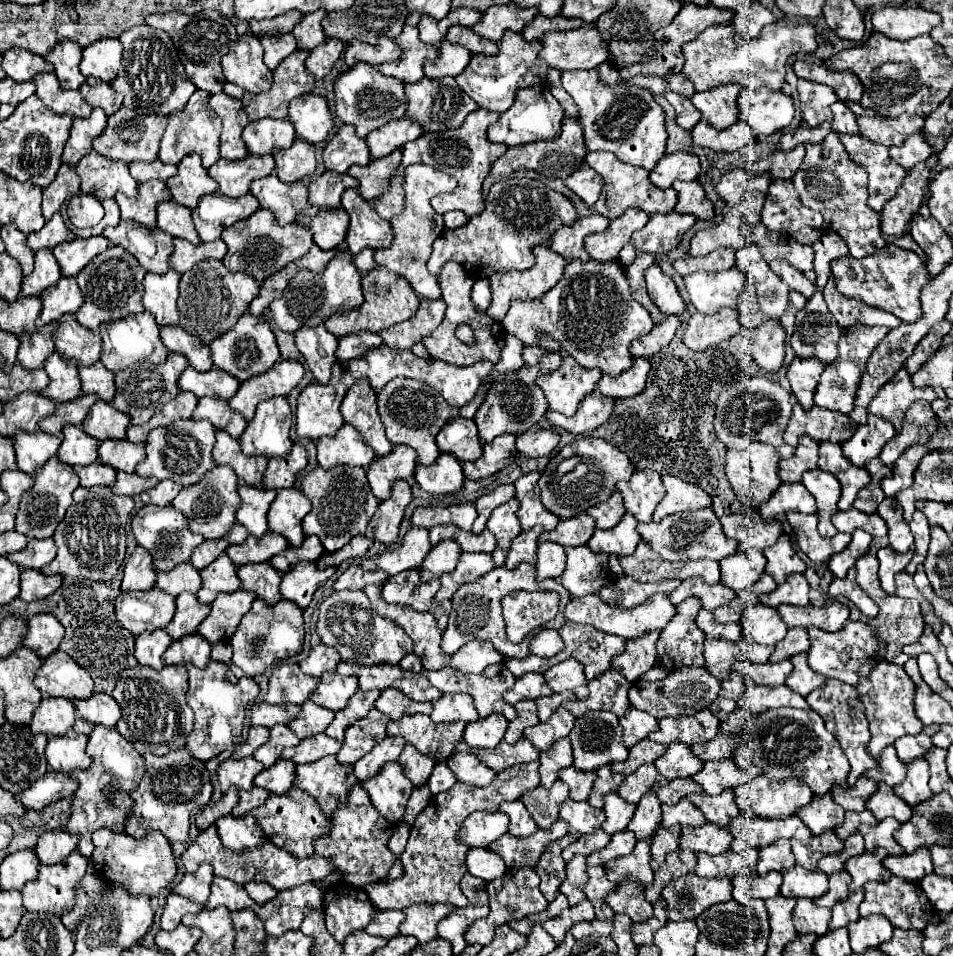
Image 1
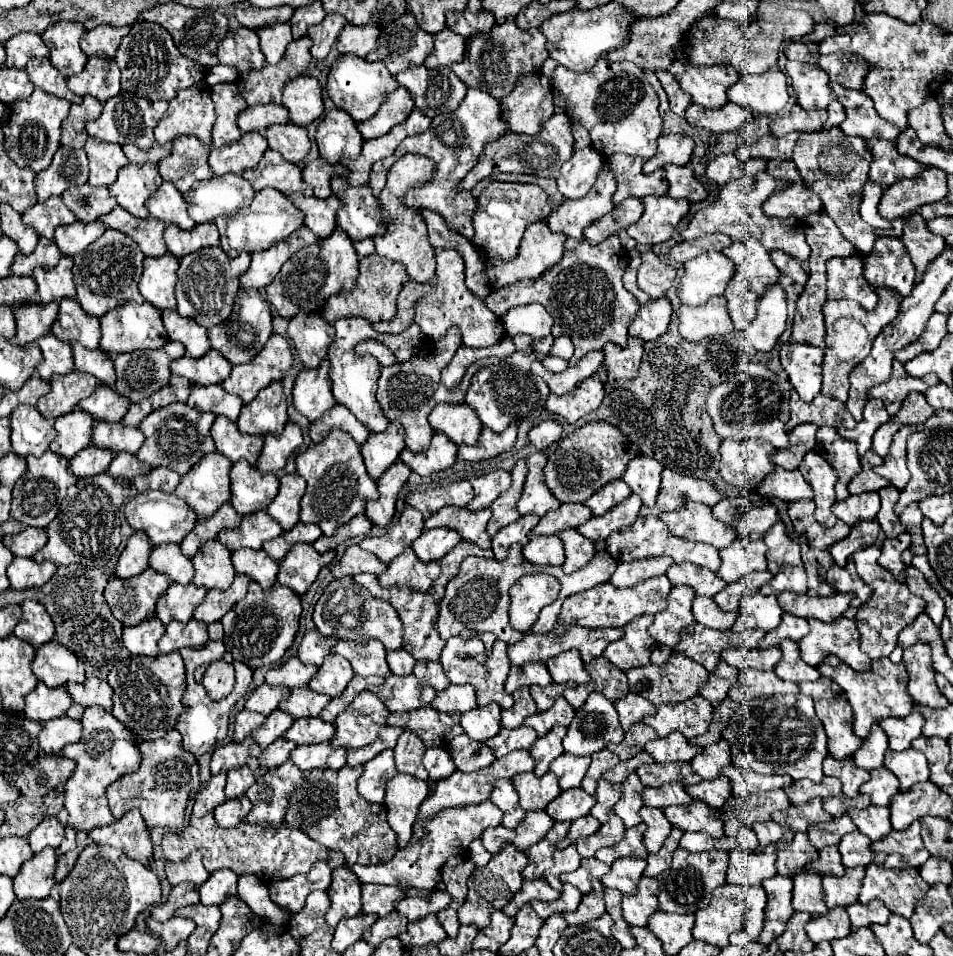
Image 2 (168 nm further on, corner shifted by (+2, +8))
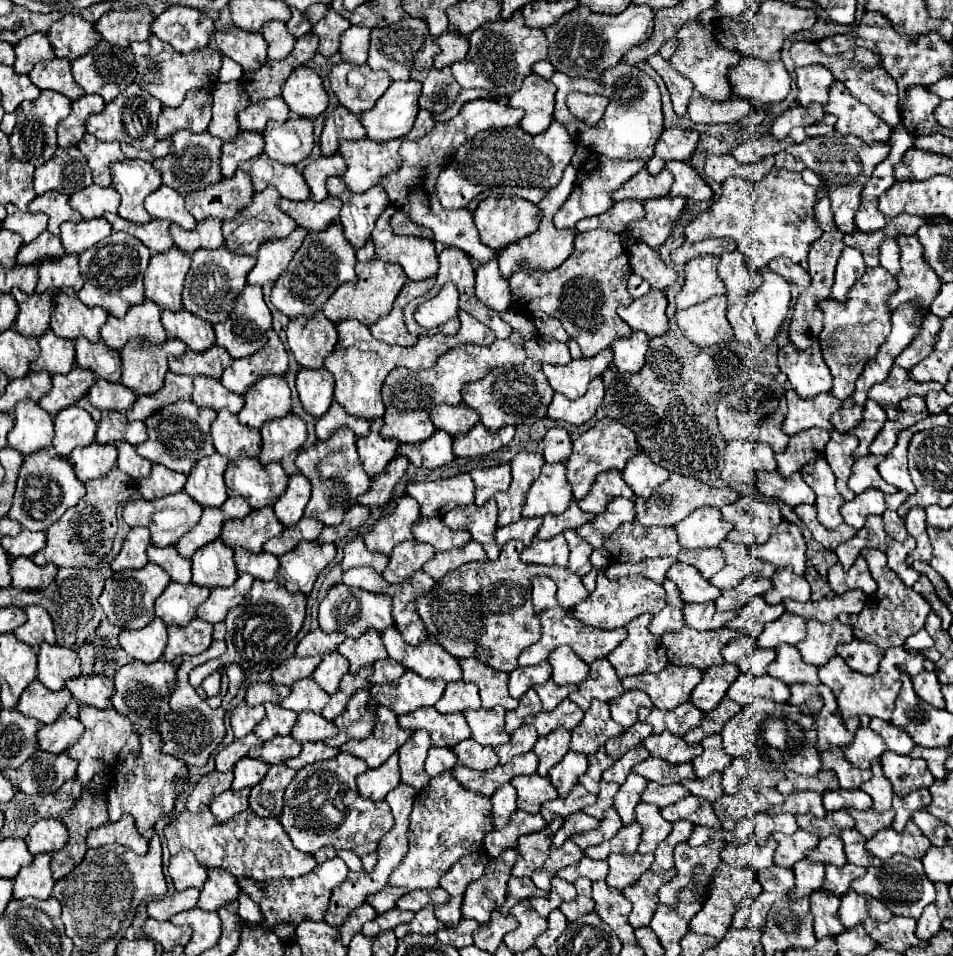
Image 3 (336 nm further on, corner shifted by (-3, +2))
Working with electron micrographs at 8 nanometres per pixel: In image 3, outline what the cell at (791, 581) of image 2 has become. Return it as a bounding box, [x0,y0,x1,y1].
[764,568,810,604]

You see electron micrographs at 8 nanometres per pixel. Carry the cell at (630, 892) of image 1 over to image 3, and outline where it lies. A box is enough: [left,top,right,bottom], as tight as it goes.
[606,854,654,888]

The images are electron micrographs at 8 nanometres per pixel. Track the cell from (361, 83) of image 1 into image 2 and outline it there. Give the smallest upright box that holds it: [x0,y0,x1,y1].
[327,54,397,122]

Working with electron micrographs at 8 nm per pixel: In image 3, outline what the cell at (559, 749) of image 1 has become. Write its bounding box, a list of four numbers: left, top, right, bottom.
[534,728,570,776]

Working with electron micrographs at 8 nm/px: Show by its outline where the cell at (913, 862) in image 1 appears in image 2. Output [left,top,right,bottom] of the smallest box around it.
[871,822,931,868]

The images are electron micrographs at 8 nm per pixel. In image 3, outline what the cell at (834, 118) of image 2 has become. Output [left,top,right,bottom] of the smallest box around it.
[804,114,836,136]

